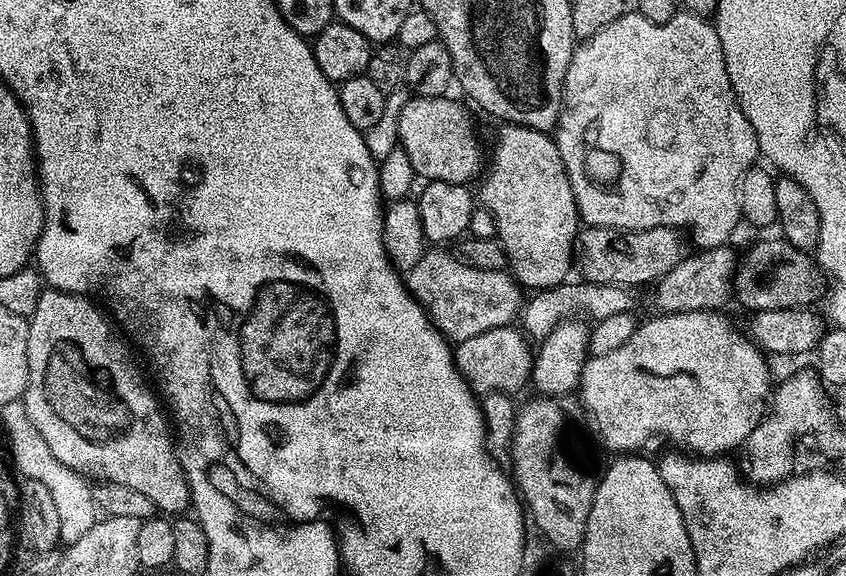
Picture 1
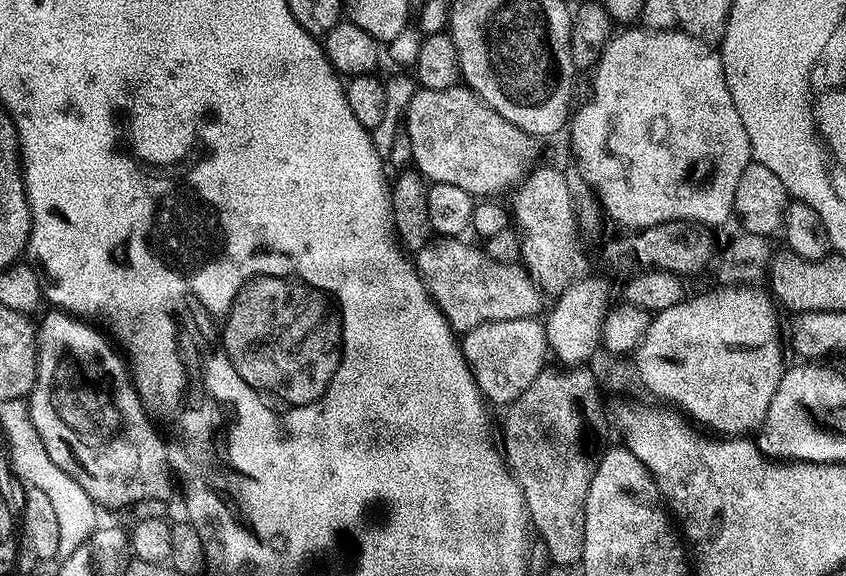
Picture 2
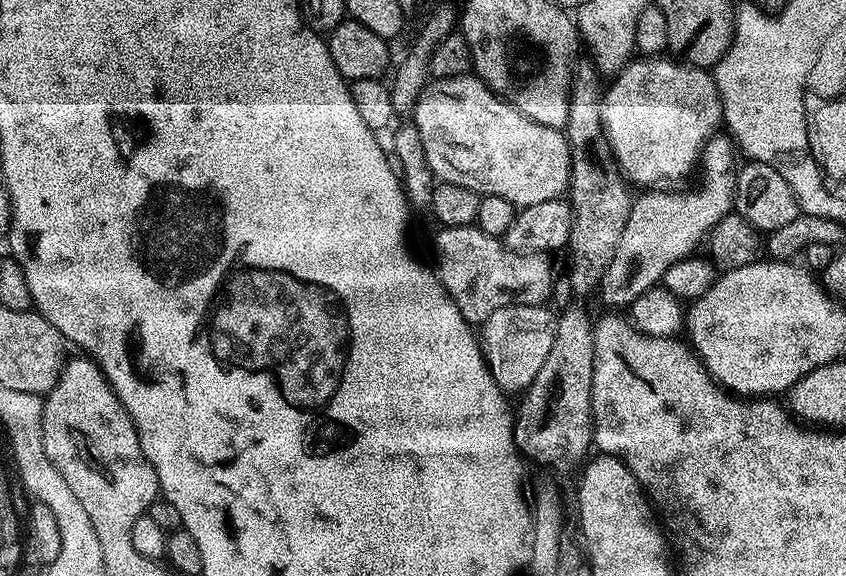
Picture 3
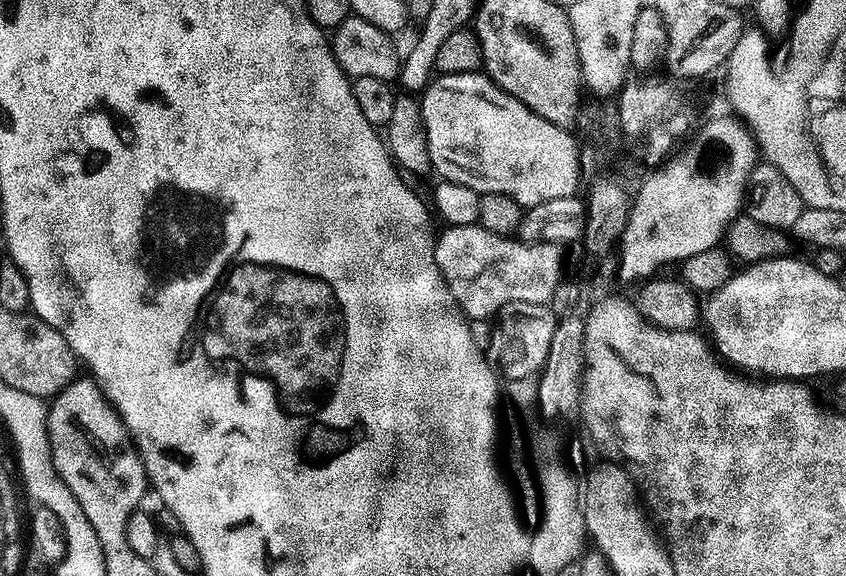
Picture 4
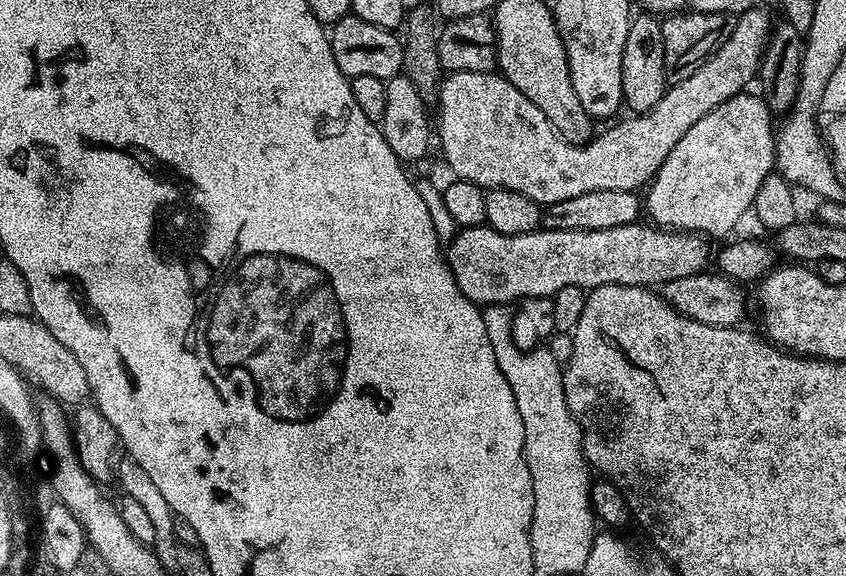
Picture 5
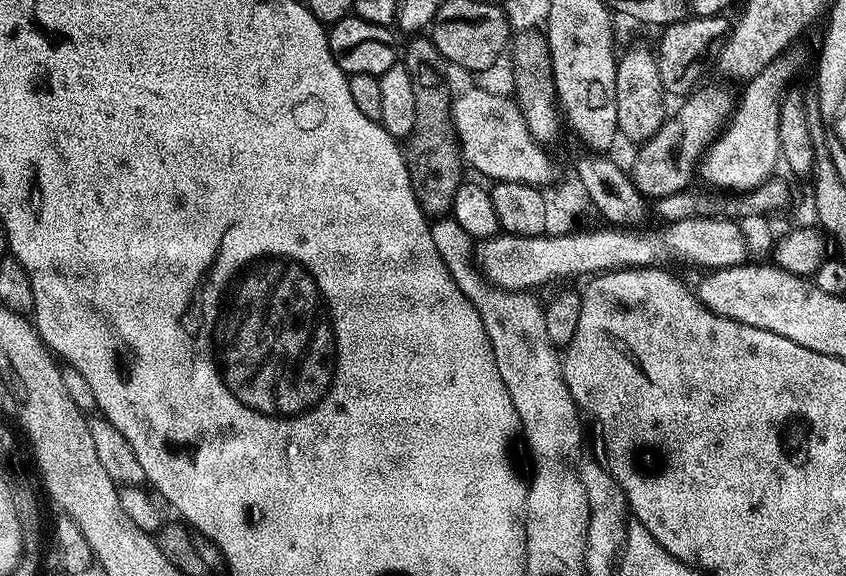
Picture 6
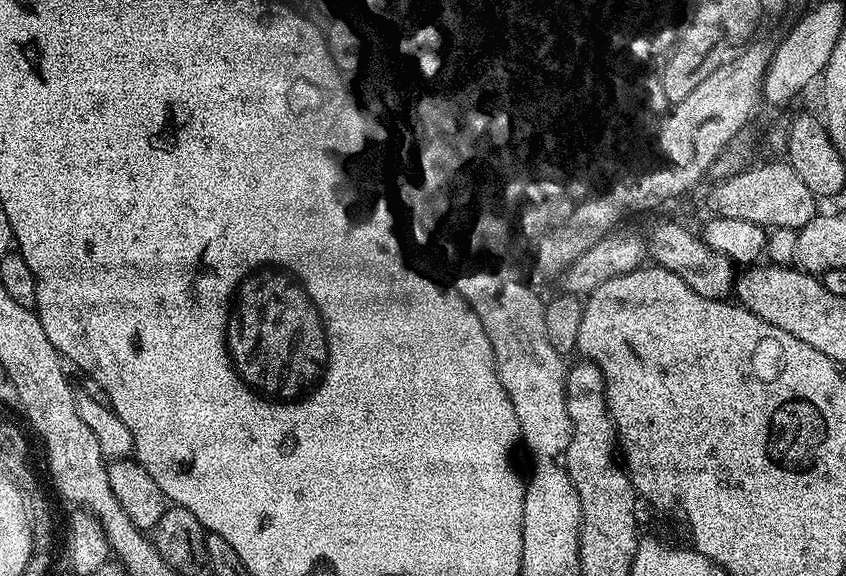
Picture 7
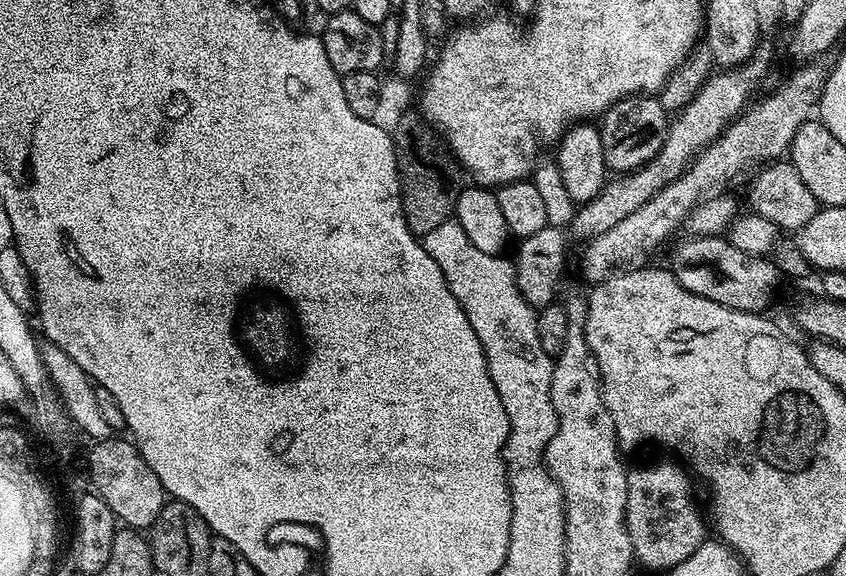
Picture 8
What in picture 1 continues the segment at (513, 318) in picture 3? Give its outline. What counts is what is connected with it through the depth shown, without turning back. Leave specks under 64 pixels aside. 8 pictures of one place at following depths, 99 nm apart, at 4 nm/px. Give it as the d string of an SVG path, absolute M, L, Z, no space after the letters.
M511 325L495 327L494 330L488 330L457 343L454 350L456 368L475 393L482 396L492 392L516 394L516 391L529 385L534 354L525 333L515 328L517 327Z

